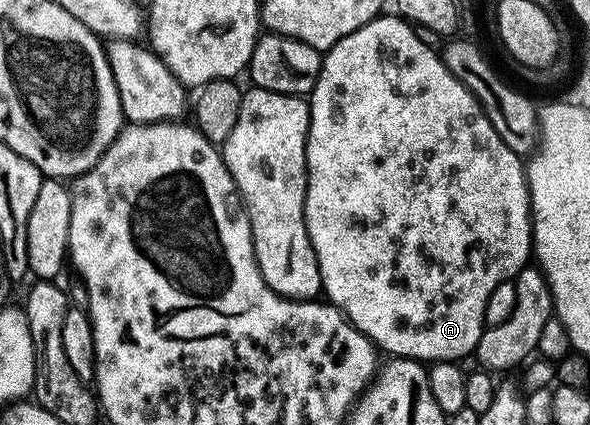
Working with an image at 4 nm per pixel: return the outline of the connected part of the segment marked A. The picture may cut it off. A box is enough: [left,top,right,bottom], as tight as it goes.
[306,16,532,363]

